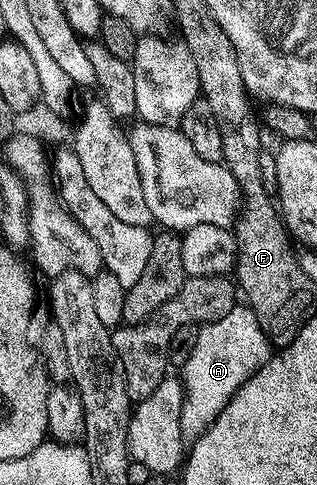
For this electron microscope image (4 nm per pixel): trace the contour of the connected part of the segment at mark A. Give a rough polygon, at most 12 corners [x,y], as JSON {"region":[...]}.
{"region":[[257,314],[202,325],[181,370],[183,439],[273,354]]}

